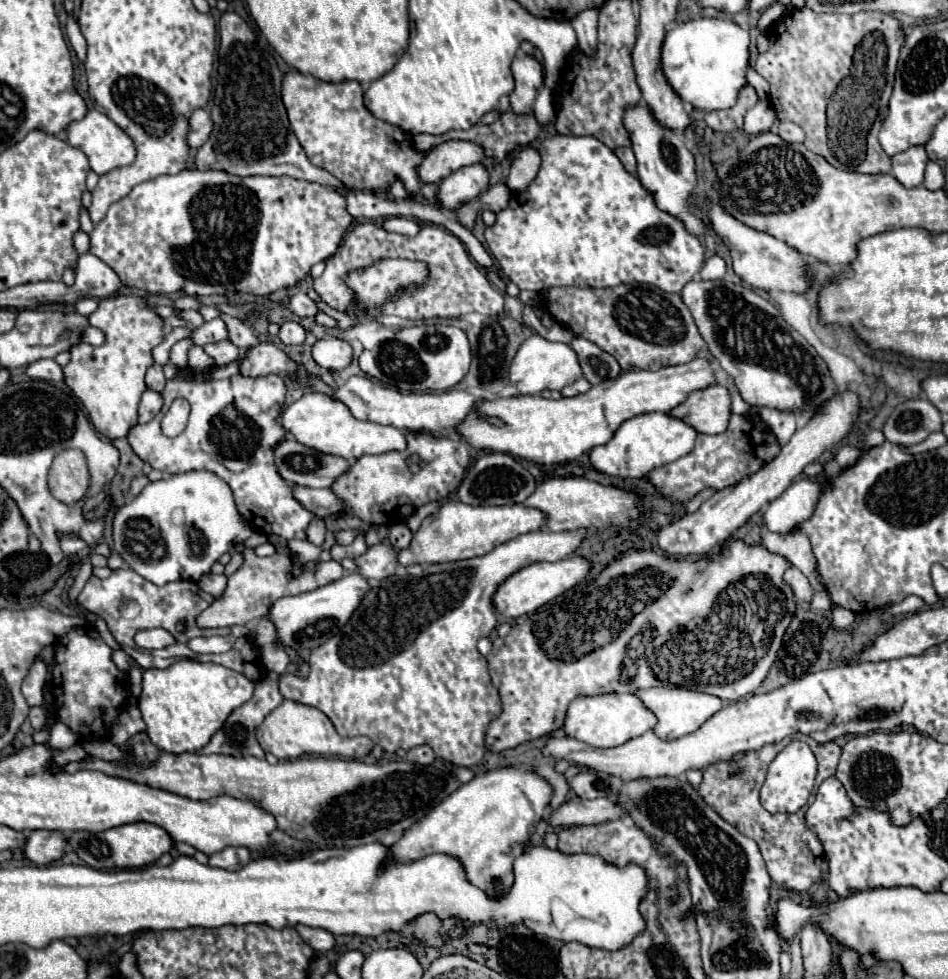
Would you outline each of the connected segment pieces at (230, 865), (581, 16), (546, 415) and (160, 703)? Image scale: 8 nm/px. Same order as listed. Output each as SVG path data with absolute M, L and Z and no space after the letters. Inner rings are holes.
M227 847L219 853L209 855L209 865L211 867L221 867L221 869L239 869L251 859L251 853L245 847Z
M591 7L585 9L583 13L577 13L569 23L577 33L579 49L587 55L595 53L595 43L597 43L597 17L599 17L601 7Z
M693 359L685 365L663 367L655 373L629 369L621 371L615 381L603 381L593 385L587 393L569 399L561 397L553 401L541 395L517 395L479 401L475 403L475 409L455 427L455 431L475 449L501 451L551 467L573 461L579 455L589 453L595 445L607 443L623 421L651 411L669 411L683 403L691 391L703 389L711 383L715 383L715 373L707 359ZM487 417L499 417L503 425L491 425Z
M181 659L167 669L145 669L141 687L139 709L151 743L167 753L179 755L207 745L229 713L251 699L255 683L223 665Z

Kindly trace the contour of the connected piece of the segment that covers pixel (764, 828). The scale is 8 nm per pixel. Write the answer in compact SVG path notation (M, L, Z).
M787 739L781 741L781 743L775 743L775 745L763 745L763 749L759 749L759 751L737 753L735 757L731 757L727 761L719 761L715 765L709 765L703 771L703 781L699 785L699 793L705 799L705 803L709 807L713 807L727 823L737 827L743 835L751 837L759 845L761 855L763 855L763 859L767 863L767 871L769 871L769 875L771 875L771 879L775 883L779 883L781 887L791 889L791 891L807 891L821 877L821 865L823 865L823 847L821 847L819 839L805 825L807 805L803 809L799 809L797 813L775 813L773 815L773 813L765 811L761 807L761 803L759 803L759 789L761 789L761 785L765 781L767 767L785 745L787 745Z

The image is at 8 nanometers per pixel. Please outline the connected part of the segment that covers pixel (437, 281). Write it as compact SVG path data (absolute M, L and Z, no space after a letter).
M355 223L343 237L335 255L325 261L325 271L315 279L315 291L319 297L333 309L345 311L353 301L353 291L343 283L345 273L371 265L383 257L403 257L403 259L419 259L429 265L429 281L423 289L411 289L405 295L399 295L395 301L379 307L381 313L397 315L409 321L425 321L425 319L459 319L467 313L481 315L499 315L503 311L503 295L489 283L485 271L471 261L463 243L439 225L423 225L415 237L397 235L385 231L377 223Z

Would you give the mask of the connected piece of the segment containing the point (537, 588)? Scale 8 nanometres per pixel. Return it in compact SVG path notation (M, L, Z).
M573 557L573 559L561 559L555 563L547 563L547 561L539 561L539 563L531 563L523 569L519 569L517 573L513 573L511 577L507 577L499 589L495 591L493 597L493 605L497 615L503 617L521 617L527 613L537 611L539 607L543 607L545 603L549 603L551 599L555 599L557 595L569 591L571 587L575 587L577 583L581 583L589 573L589 563L583 557Z

